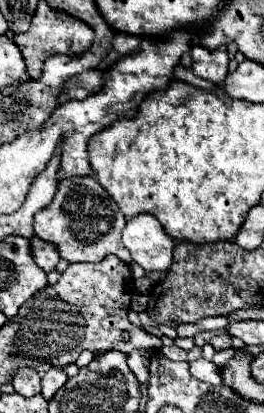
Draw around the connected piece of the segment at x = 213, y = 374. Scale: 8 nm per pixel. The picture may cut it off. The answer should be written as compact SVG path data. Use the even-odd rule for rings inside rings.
M197 359L197 361L191 361L189 363L189 371L195 379L199 381L205 381L205 383L211 383L211 385L221 385L223 383L223 377L221 377L221 371L215 363L207 361L207 359Z

